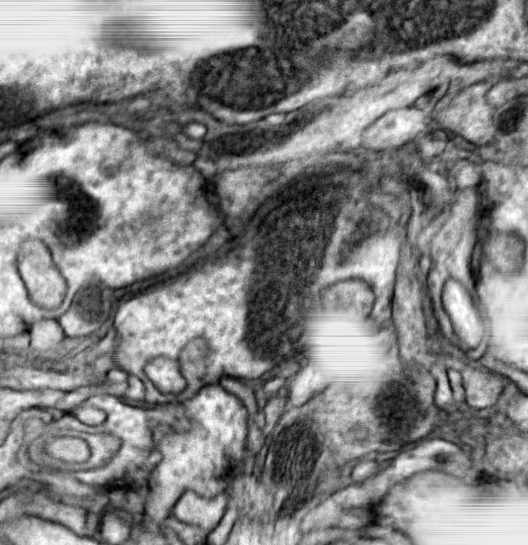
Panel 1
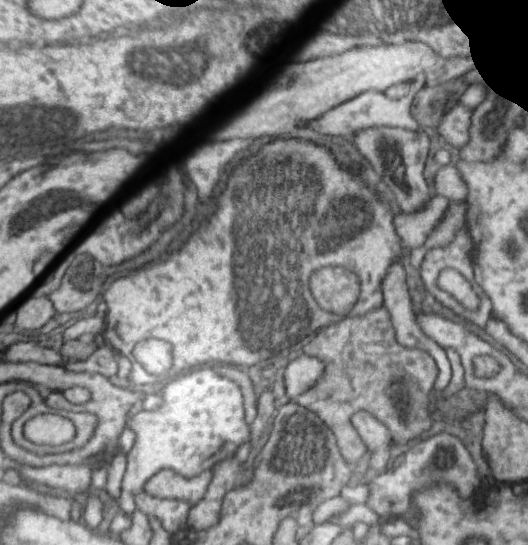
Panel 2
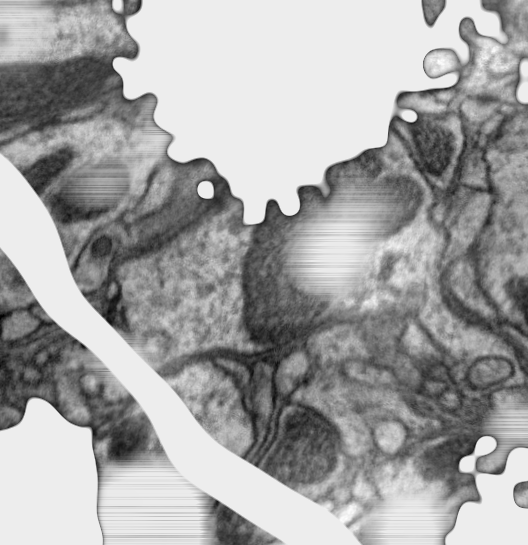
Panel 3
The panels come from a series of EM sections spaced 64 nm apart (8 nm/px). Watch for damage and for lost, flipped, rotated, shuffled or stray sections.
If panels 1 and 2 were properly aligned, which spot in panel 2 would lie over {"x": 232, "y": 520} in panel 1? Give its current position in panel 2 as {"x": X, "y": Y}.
{"x": 221, "y": 498}

